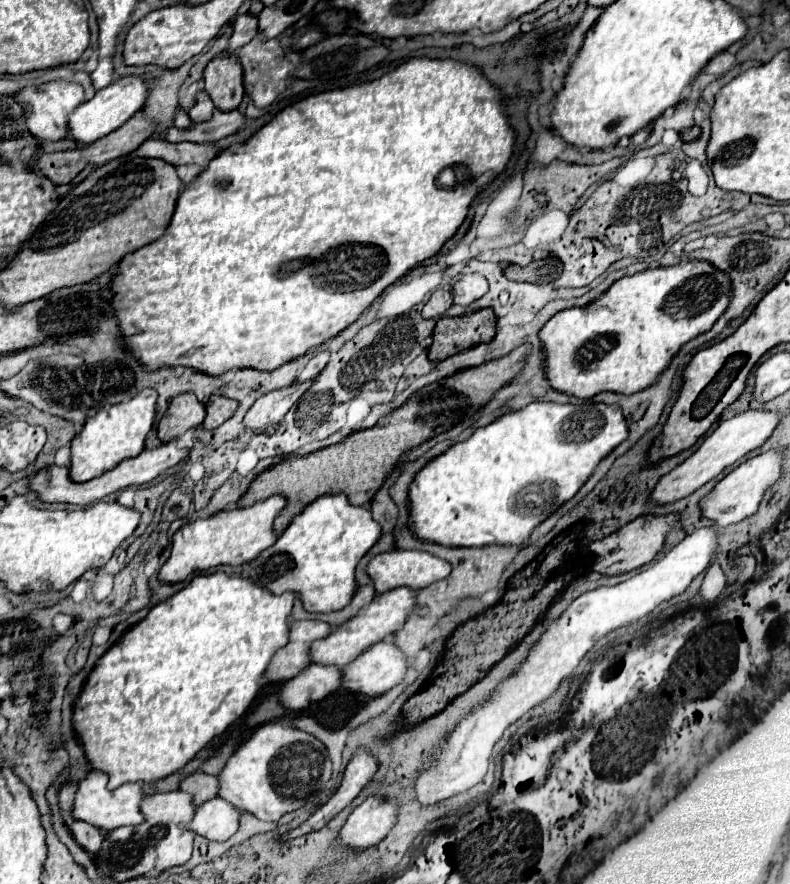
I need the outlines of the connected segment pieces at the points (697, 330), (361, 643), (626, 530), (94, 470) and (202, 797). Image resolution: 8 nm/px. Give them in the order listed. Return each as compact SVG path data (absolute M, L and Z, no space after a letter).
M687 260L667 268L649 268L619 278L595 302L583 308L567 308L557 312L539 332L545 354L545 376L553 390L577 398L591 398L599 392L635 394L651 386L669 366L671 358L691 338L707 332L729 304L729 276L707 262Z
M393 588L393 590L385 592L385 594L379 594L379 596L373 598L373 602L369 606L361 608L351 620L347 620L345 624L337 626L327 638L317 640L315 644L311 644L309 658L313 660L313 664L325 664L325 666L343 668L351 660L355 660L355 656L359 656L359 652L369 648L371 644L377 644L385 636L395 634L399 630L399 626L405 624L407 616L413 610L415 610L415 592L409 590L409 588Z
M641 516L633 522L629 522L627 526L623 526L621 530L617 530L615 534L603 538L603 540L597 540L597 542L591 542L583 552L583 554L595 554L595 562L591 564L591 568L587 570L587 574L601 574L601 576L619 576L619 574L625 574L625 572L631 572L647 562L651 562L657 552L661 550L661 546L665 544L665 536L667 532L677 526L679 520L675 516Z
M147 388L139 392L125 404L115 404L109 410L99 410L95 416L87 418L83 430L71 440L71 466L69 476L73 482L87 482L103 472L115 468L119 460L135 458L145 446L145 438L153 426L157 392Z
M193 772L181 780L179 790L189 792L193 796L193 804L199 806L217 796L217 778L203 772Z

